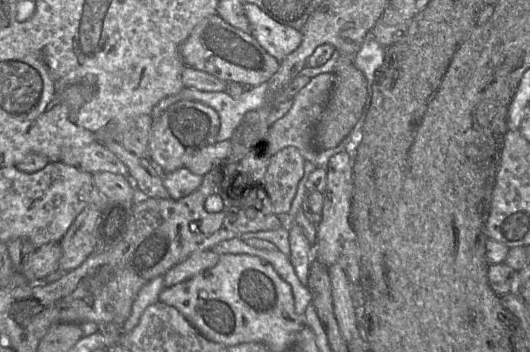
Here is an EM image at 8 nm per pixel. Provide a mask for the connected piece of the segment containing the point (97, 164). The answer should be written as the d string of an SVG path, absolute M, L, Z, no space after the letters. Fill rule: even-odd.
M92 142L83 147L64 147L60 162L85 172L106 171L128 176L126 165L99 142Z

